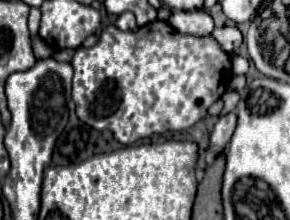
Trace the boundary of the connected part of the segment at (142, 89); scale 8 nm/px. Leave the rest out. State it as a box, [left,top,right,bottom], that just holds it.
[72,21,232,145]

